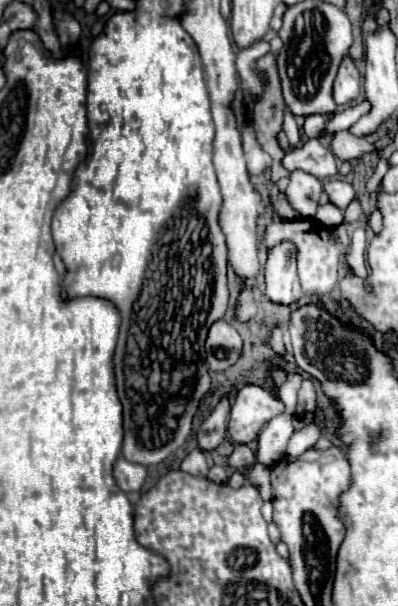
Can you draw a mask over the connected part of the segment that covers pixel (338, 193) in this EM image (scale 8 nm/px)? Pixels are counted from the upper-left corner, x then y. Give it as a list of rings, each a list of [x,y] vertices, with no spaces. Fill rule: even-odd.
[[[331,179],[325,183],[325,193],[329,195],[329,199],[339,207],[345,209],[349,205],[349,201],[355,197],[355,189],[349,181],[341,181],[341,179]]]

